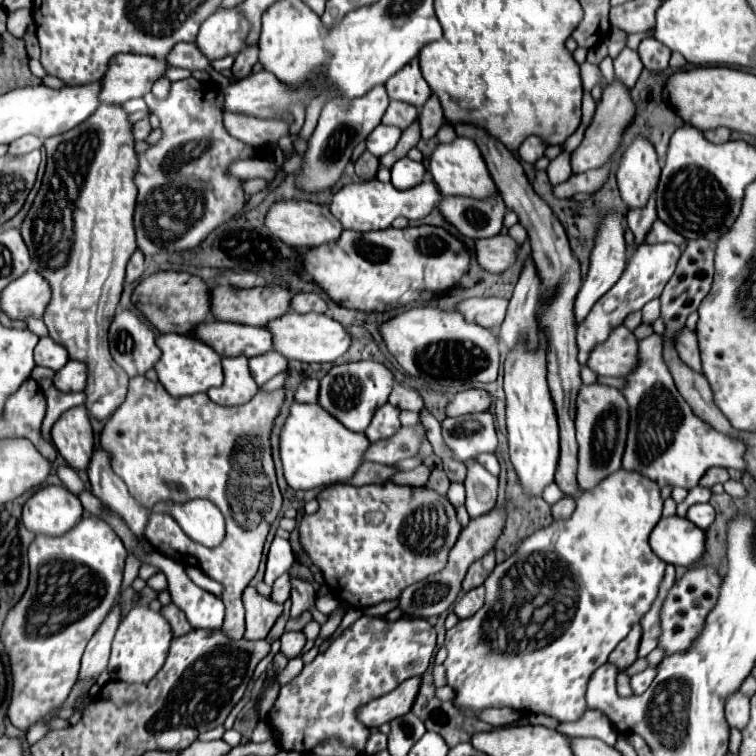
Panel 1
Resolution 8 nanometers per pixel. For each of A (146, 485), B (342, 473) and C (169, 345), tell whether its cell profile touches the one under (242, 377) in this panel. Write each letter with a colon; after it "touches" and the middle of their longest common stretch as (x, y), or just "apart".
A: touches (233, 405)
B: apart
C: touches (223, 376)

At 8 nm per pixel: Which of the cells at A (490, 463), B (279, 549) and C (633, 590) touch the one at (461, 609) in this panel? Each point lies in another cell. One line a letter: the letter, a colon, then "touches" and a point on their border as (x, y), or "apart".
A: apart
B: apart
C: touches (481, 607)

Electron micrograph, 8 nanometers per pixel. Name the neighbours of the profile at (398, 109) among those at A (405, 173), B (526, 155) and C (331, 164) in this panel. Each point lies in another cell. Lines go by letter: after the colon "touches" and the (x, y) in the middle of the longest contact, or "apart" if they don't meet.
A: apart
B: apart
C: touches (385, 111)

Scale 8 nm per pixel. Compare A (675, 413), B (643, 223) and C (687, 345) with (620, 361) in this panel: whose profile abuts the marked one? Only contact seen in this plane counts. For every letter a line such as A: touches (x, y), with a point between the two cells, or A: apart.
A: touches (638, 361)
B: apart
C: apart

